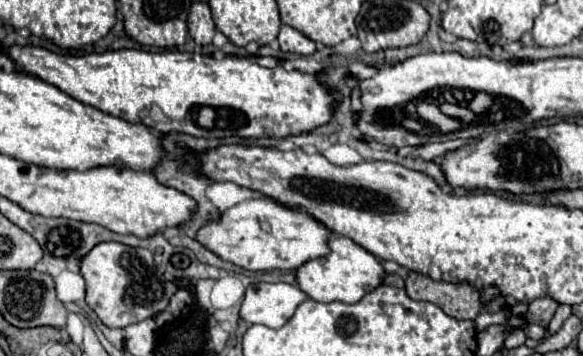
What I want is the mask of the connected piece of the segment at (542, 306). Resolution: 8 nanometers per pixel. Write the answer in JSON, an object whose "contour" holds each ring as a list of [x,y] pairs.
{"contour":[[[549,295],[535,299],[528,305],[528,322],[547,327],[551,321],[551,317],[555,315],[557,309],[557,301]]]}

